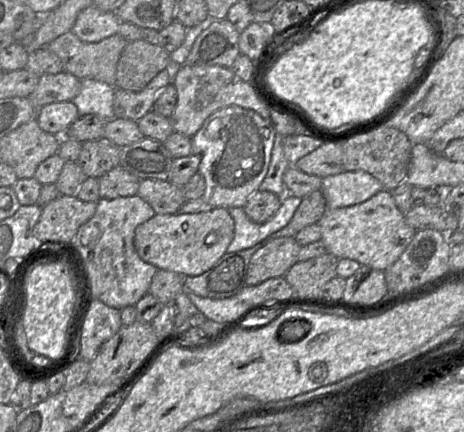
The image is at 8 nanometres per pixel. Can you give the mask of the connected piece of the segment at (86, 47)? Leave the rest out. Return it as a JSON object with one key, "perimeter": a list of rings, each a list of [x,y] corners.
{"perimeter":[[[69,31],[54,39],[46,47],[61,59],[63,71],[80,80],[93,78],[115,86],[118,61],[127,43],[118,33],[93,43],[82,41],[73,31]]]}

